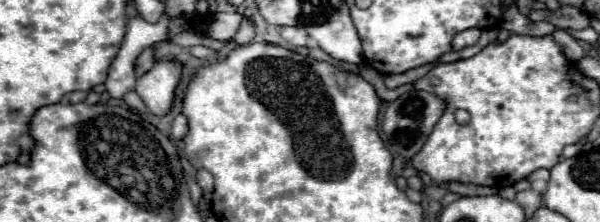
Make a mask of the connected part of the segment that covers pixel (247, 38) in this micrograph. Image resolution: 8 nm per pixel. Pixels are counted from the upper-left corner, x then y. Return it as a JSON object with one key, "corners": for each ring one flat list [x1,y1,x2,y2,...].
{"corners":[[243,17,241,27,239,27,239,31,235,33,235,41,237,41,239,45,245,45,245,43,251,43,253,37,255,37,255,27,251,25,249,17]]}

